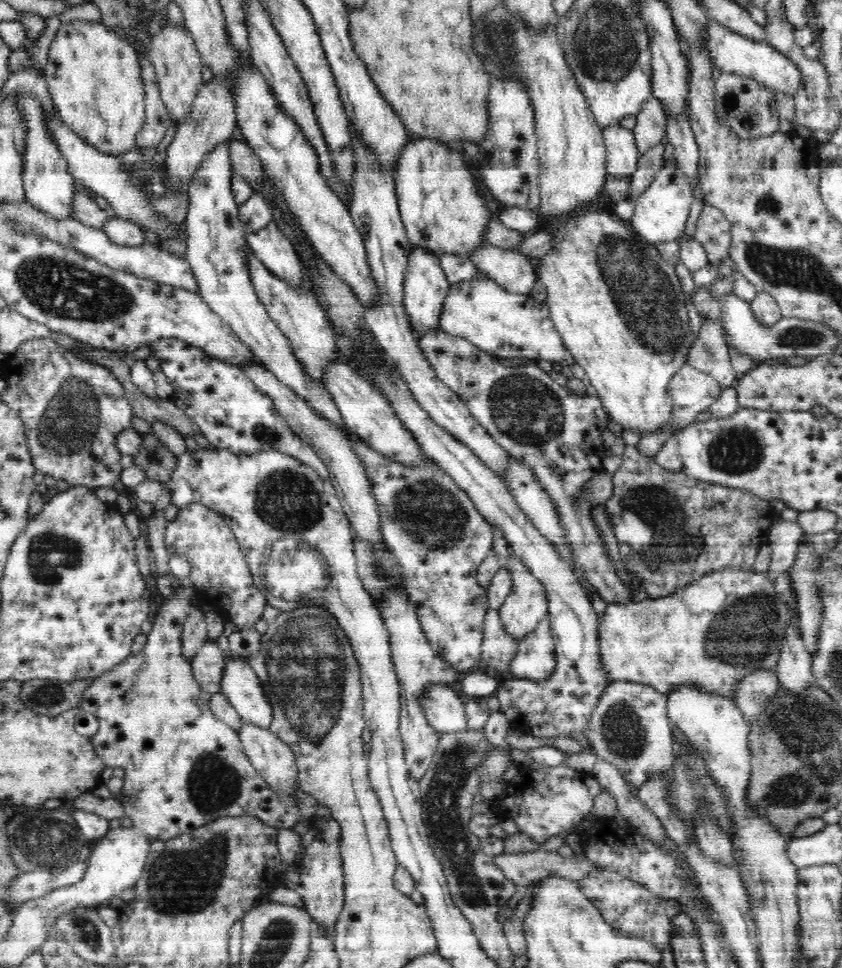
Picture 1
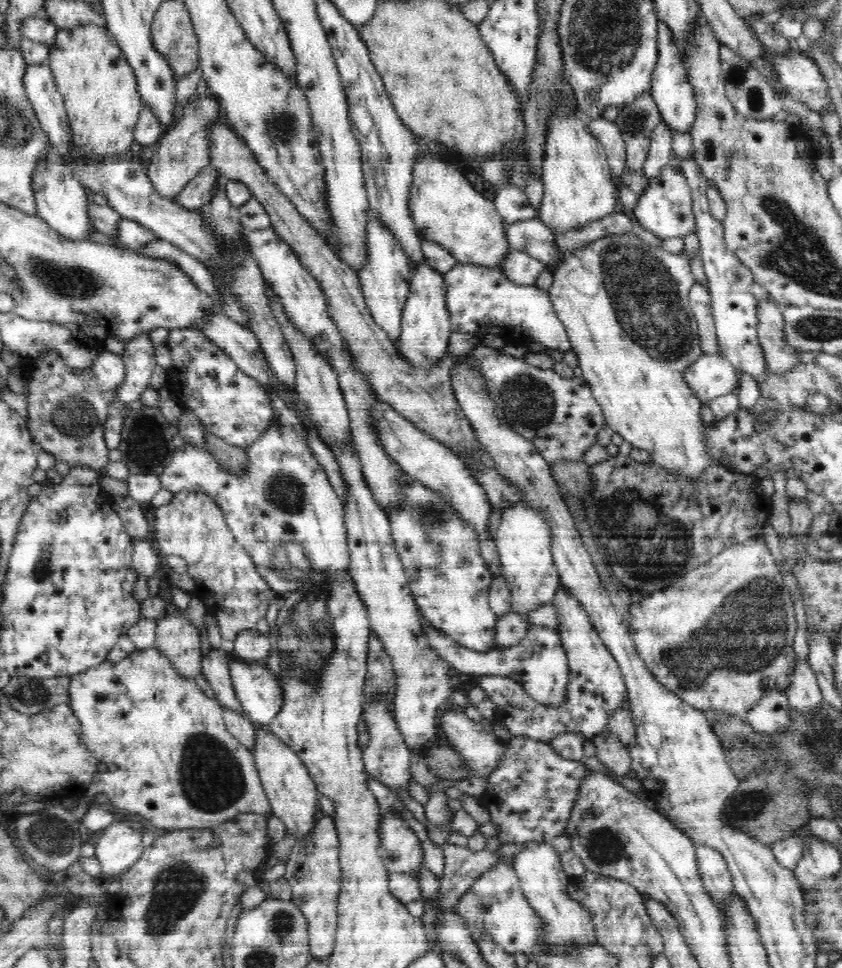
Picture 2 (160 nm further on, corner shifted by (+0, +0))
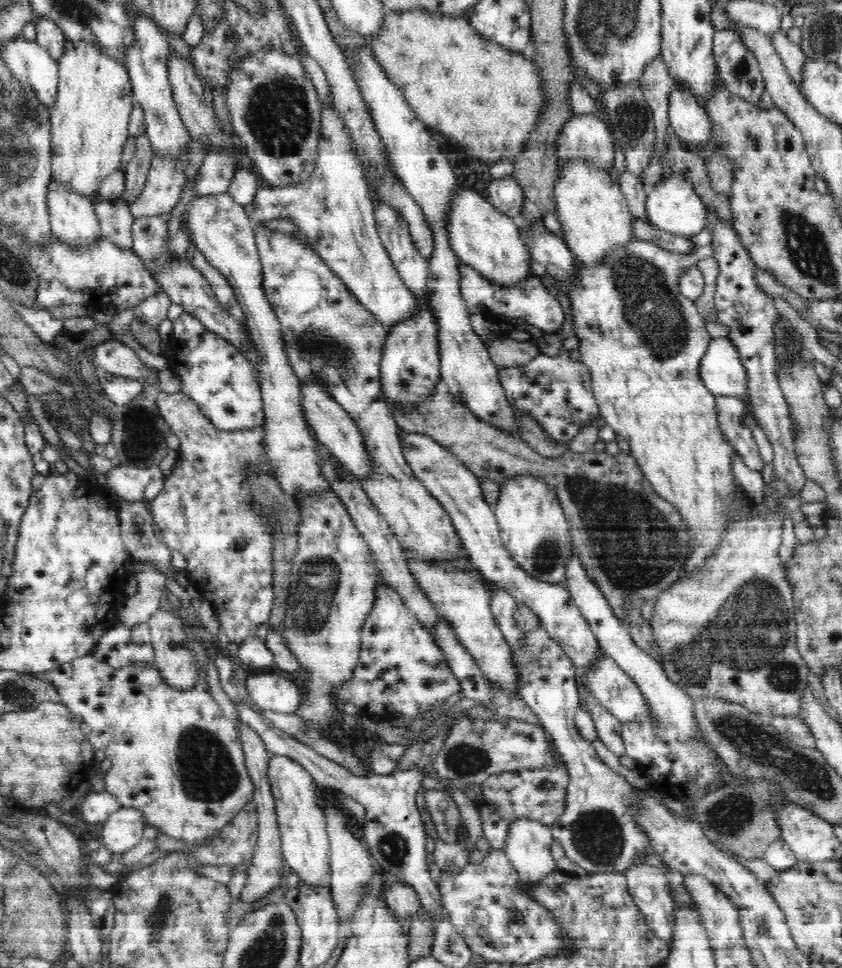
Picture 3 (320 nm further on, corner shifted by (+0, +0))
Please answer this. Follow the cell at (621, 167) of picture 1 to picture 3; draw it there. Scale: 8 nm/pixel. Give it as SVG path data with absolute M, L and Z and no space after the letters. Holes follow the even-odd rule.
M576 115L560 132L558 161L579 158L595 162L600 169L611 170L614 164L614 138L598 115Z

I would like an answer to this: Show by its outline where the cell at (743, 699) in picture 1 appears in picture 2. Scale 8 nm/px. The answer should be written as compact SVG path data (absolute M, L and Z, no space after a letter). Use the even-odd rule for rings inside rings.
M770 690L764 698L760 698L744 720L753 730L764 734L778 734L788 728L789 700L786 693L779 690Z

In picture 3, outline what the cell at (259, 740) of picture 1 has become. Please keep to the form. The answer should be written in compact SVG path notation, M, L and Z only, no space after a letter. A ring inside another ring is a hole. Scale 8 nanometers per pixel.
M272 755L268 762L268 779L272 795L276 801L277 821L281 836L281 851L292 872L307 884L318 886L329 880L329 838L327 820L320 807L319 796L316 796L316 782L303 765L289 756Z

